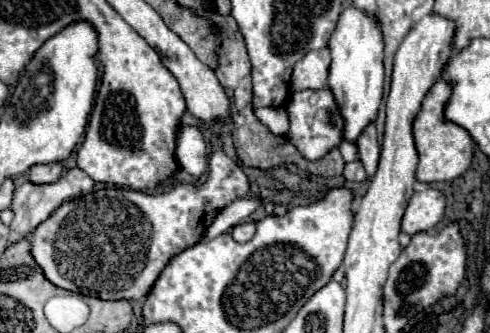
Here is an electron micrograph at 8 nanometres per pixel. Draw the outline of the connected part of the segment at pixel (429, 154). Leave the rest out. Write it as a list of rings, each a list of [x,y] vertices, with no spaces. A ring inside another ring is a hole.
[[[437,80],[433,84],[433,88],[429,90],[429,94],[423,100],[423,106],[419,110],[419,114],[415,116],[413,122],[413,136],[417,130],[417,152],[419,152],[419,166],[417,166],[417,180],[421,182],[443,182],[443,180],[453,180],[457,176],[461,176],[473,160],[473,138],[469,136],[469,132],[461,126],[457,126],[455,122],[445,118],[445,104],[449,102],[453,88],[447,80]]]

